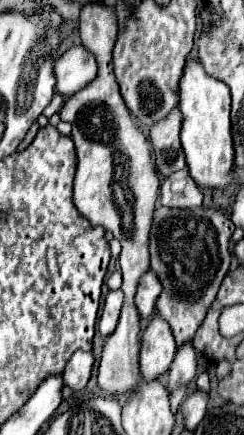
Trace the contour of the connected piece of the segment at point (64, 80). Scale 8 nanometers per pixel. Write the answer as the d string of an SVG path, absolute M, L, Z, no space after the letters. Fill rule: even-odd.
M71 46L55 60L53 74L57 80L55 90L63 96L73 96L75 92L79 92L79 88L85 88L95 78L95 56L83 46Z

